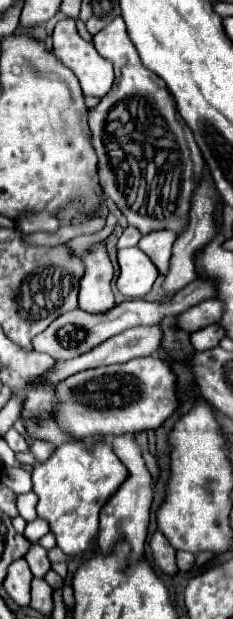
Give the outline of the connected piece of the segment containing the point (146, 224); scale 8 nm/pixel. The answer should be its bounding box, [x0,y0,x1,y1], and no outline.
[89,17,205,235]

